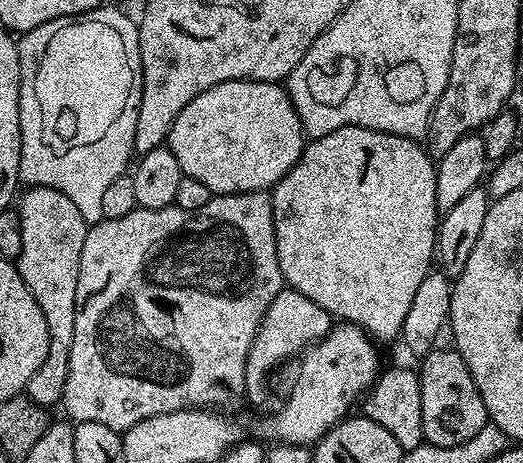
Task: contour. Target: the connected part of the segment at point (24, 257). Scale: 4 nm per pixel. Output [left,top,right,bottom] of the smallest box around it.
[16,186,88,408]

